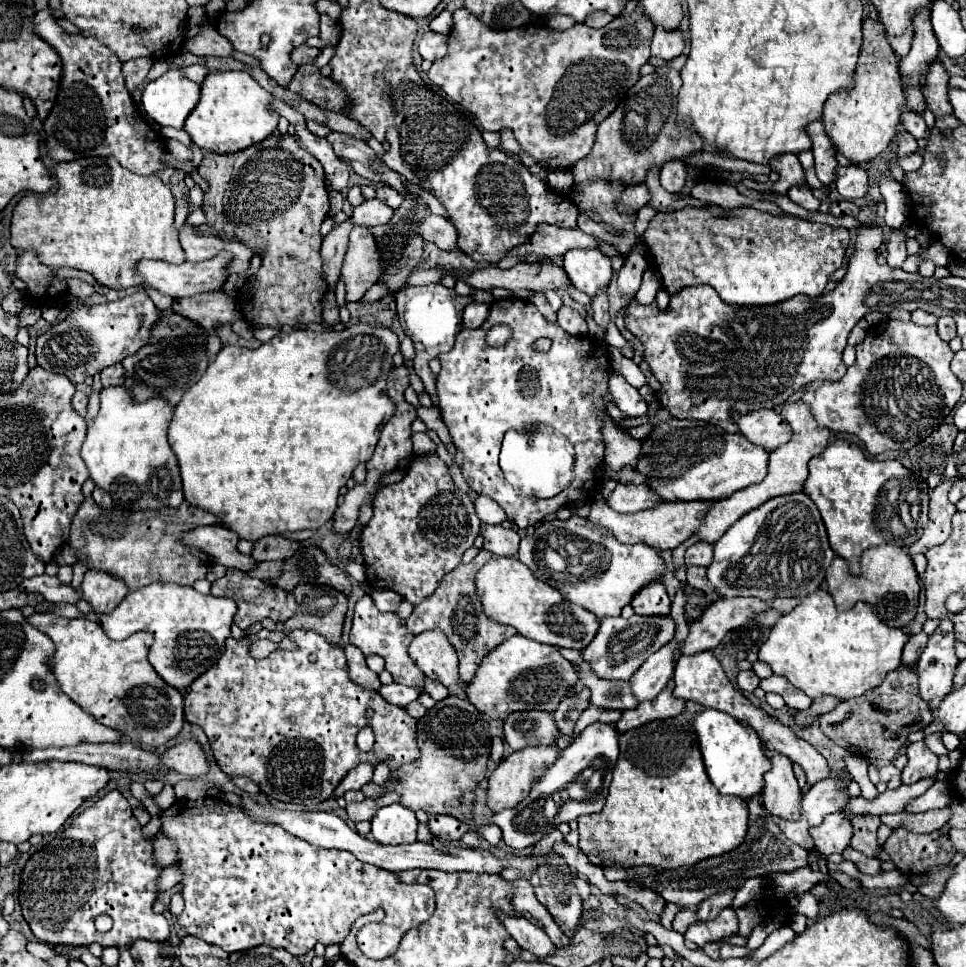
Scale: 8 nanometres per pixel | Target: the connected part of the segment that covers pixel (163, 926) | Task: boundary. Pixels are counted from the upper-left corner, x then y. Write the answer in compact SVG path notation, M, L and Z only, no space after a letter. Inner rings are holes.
M109 792L103 800L99 800L93 808L87 808L83 810L77 818L73 818L73 824L69 828L65 828L61 832L61 836L57 836L57 840L51 840L47 846L43 846L41 850L37 850L35 854L31 854L31 858L27 860L23 872L21 872L21 886L19 886L19 904L21 904L21 910L23 910L23 918L25 922L29 924L29 928L33 930L35 938L45 942L45 944L51 944L51 946L89 946L93 942L101 944L103 948L105 946L131 946L135 940L153 940L153 942L163 942L169 938L169 922L165 916L155 916L153 912L153 904L159 896L159 888L157 888L157 878L161 874L161 868L155 864L155 858L153 858L153 840L145 838L143 836L143 826L135 820L133 816L133 810L129 806L129 802L117 792ZM99 914L109 914L113 918L113 928L107 932L107 934L101 934L95 930L95 924L93 920L99 916Z

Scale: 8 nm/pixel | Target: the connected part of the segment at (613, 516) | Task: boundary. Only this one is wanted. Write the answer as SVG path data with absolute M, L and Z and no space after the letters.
M599 500L591 506L589 520L609 528L619 542L625 542L625 544L645 542L657 550L675 550L679 544L683 544L691 536L691 532L695 532L695 528L699 528L699 520L703 518L703 512L707 512L707 508L711 508L711 504L659 504L649 510L619 514L611 510L605 500Z

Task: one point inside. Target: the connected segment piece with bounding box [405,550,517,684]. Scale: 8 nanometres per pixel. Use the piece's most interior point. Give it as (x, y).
(454, 608)

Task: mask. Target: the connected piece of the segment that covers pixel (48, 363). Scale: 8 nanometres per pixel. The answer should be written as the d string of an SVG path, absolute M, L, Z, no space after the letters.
M135 292L115 302L79 306L63 322L47 328L37 338L37 364L67 376L73 384L81 384L87 376L95 376L107 366L123 362L127 356L139 352L149 342L153 324L163 316L147 292Z

